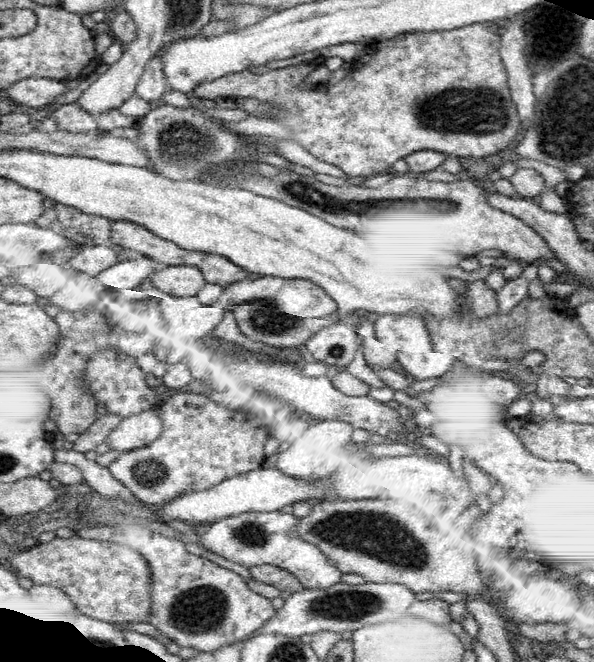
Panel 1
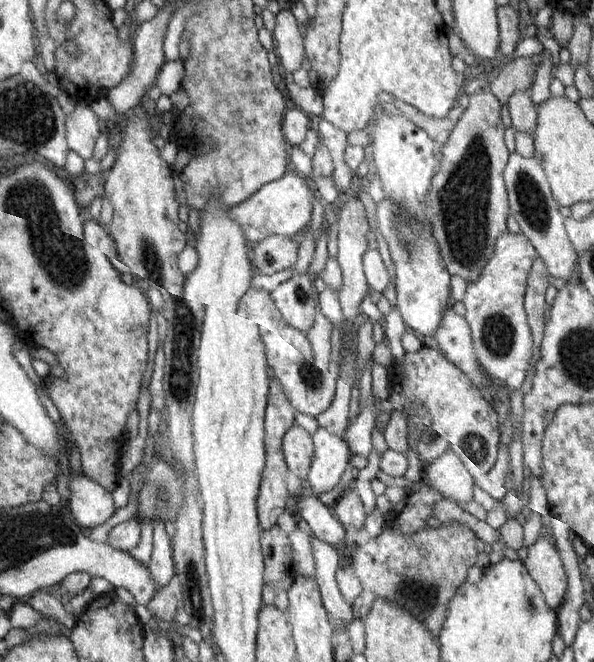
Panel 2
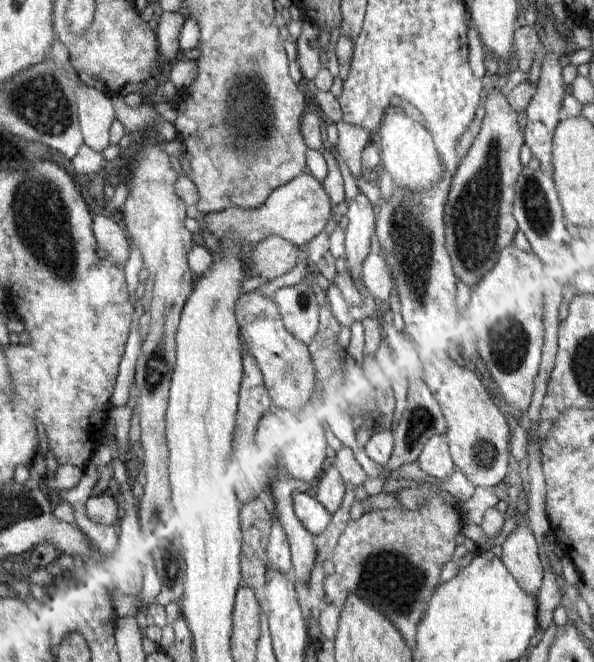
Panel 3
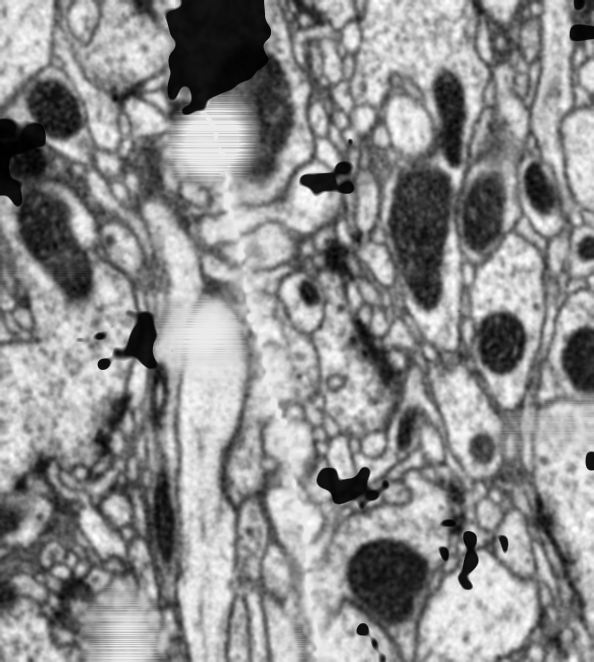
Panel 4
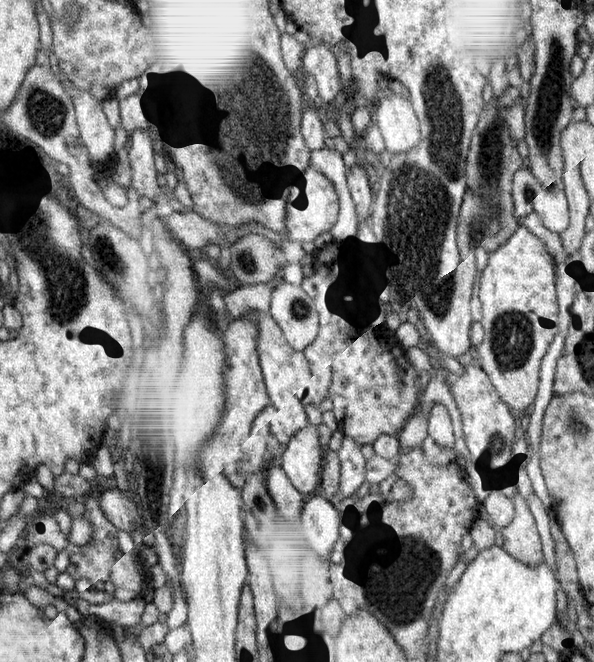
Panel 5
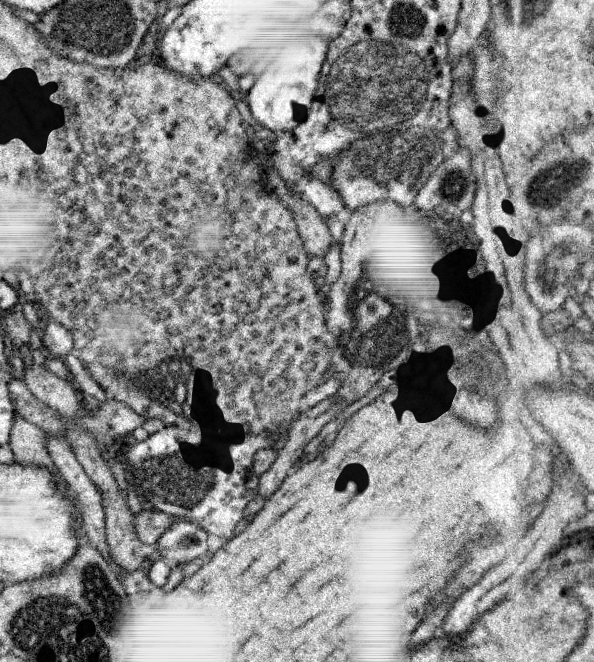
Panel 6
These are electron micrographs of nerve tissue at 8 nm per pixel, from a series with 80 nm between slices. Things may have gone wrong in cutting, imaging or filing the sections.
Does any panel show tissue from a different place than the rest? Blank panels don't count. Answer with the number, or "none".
6

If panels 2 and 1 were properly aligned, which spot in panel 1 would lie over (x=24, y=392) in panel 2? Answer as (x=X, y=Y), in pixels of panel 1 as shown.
(x=317, y=35)

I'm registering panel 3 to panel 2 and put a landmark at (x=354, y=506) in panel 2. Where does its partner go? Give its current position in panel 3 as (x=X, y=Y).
(x=334, y=491)

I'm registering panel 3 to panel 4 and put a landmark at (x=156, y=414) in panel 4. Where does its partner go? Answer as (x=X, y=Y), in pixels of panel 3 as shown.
(x=149, y=412)

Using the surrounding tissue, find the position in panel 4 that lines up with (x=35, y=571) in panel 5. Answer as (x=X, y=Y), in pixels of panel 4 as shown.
(x=45, y=569)

